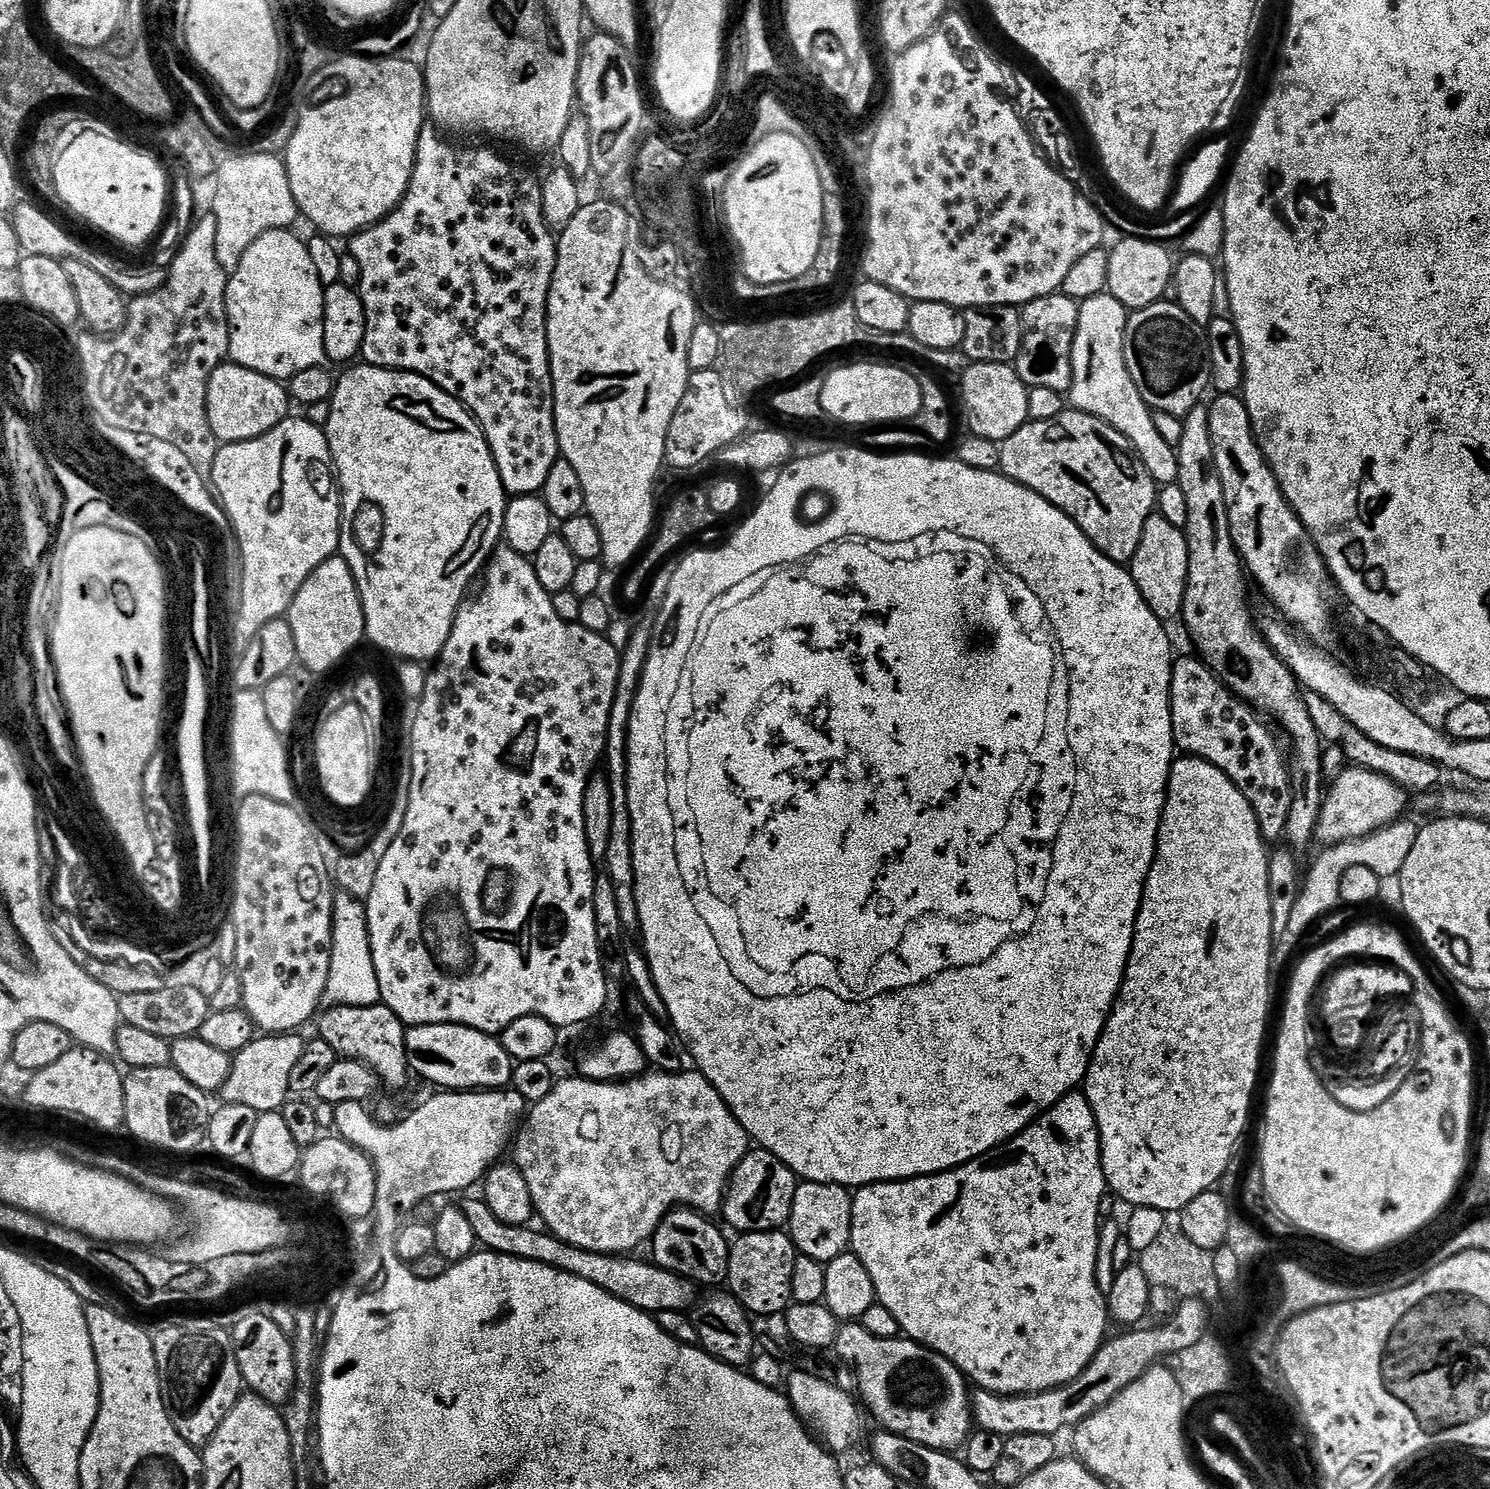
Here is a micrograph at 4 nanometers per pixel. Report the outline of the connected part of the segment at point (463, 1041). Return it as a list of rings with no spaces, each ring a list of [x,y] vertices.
[[[461,1024],[410,1026],[405,1031],[409,1069],[447,1091],[499,1090],[512,1080],[515,1063],[500,1040],[491,1033]]]

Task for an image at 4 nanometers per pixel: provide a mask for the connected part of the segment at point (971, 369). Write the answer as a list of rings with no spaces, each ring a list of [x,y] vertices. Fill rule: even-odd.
[[[974,364],[963,369],[960,380],[960,400],[964,403],[964,416],[968,419],[967,431],[973,436],[1002,442],[1010,438],[1023,424],[1027,424],[1027,386],[1018,378],[1012,364]]]

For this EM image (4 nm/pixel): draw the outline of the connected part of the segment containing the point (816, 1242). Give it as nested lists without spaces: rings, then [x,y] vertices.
[[[806,1180],[796,1185],[794,1206],[786,1228],[801,1256],[814,1258],[826,1265],[849,1251],[852,1242],[853,1193],[840,1184],[827,1184]]]

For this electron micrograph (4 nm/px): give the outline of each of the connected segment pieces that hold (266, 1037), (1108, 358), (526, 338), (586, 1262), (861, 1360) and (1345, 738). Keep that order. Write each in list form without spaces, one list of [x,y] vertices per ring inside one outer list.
[[[264,1034],[231,1057],[229,1077],[218,1091],[223,1103],[250,1106],[255,1112],[279,1112],[290,1096],[290,1073],[306,1043],[300,1034]]]
[[[1107,291],[1079,301],[1080,313],[1072,347],[1072,389],[1067,393],[1071,407],[1106,422],[1122,434],[1127,447],[1152,475],[1157,486],[1176,483],[1178,458],[1175,447],[1163,441],[1154,426],[1152,409],[1138,394],[1124,361],[1124,335],[1130,312]]]
[[[424,127],[418,138],[410,186],[402,202],[384,220],[351,237],[350,254],[358,262],[358,291],[366,310],[366,334],[360,347],[360,356],[363,363],[372,364],[376,368],[395,368],[397,372],[413,372],[425,376],[446,390],[446,394],[462,402],[484,431],[505,492],[509,497],[534,496],[543,493],[546,477],[550,475],[550,466],[561,459],[555,430],[552,366],[548,362],[548,295],[556,269],[557,241],[542,214],[542,190],[538,176],[536,180],[534,173],[527,172],[516,164],[508,165],[498,153],[491,152],[488,148],[455,148],[440,139],[444,138],[435,127]]]
[[[483,1198],[463,1201],[462,1207],[466,1218],[470,1218],[470,1226],[474,1229],[477,1245],[481,1249],[497,1252],[510,1258],[522,1258],[526,1262],[538,1262],[542,1266],[550,1266],[554,1270],[562,1270],[578,1278],[586,1278],[586,1282],[594,1282],[594,1286],[606,1290],[606,1294],[649,1314],[687,1313],[697,1303],[697,1285],[684,1276],[659,1268],[656,1263],[649,1262],[647,1259],[646,1261],[632,1260],[636,1258],[628,1254],[582,1250],[578,1246],[570,1246],[562,1242],[551,1232],[541,1230],[539,1227],[536,1229],[522,1224],[510,1226],[492,1213],[490,1206],[486,1206]]]
[[[858,1322],[841,1323],[834,1352],[856,1371],[855,1391],[858,1393],[858,1399],[866,1409],[867,1415],[871,1419],[873,1416],[881,1424],[879,1427],[883,1431],[893,1432],[896,1436],[939,1452],[952,1454],[963,1449],[968,1437],[974,1431],[972,1401],[969,1381],[960,1368],[954,1366],[954,1362],[914,1340],[874,1338],[874,1334],[870,1334],[870,1330],[866,1330]]]
[[[1303,689],[1302,694],[1306,710],[1309,711],[1310,718],[1313,719],[1321,741],[1328,746],[1341,747],[1344,751],[1345,759],[1351,765],[1390,777],[1397,785],[1412,794],[1426,794],[1440,786],[1438,784],[1444,772],[1439,765],[1429,760],[1418,758],[1417,755],[1403,754],[1402,751],[1389,750],[1378,746],[1373,739],[1368,738],[1366,734],[1362,734],[1348,719],[1338,713],[1338,710],[1326,702],[1321,695],[1315,694],[1314,691],[1308,689]]]

